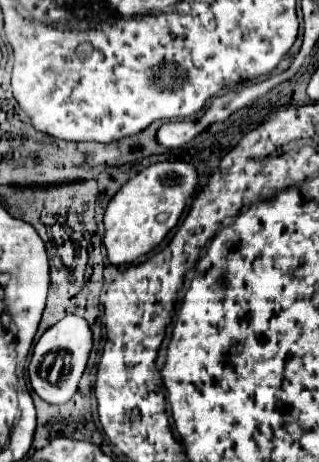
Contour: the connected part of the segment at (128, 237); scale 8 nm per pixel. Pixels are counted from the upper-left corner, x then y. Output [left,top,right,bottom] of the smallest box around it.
[105,162,197,264]

